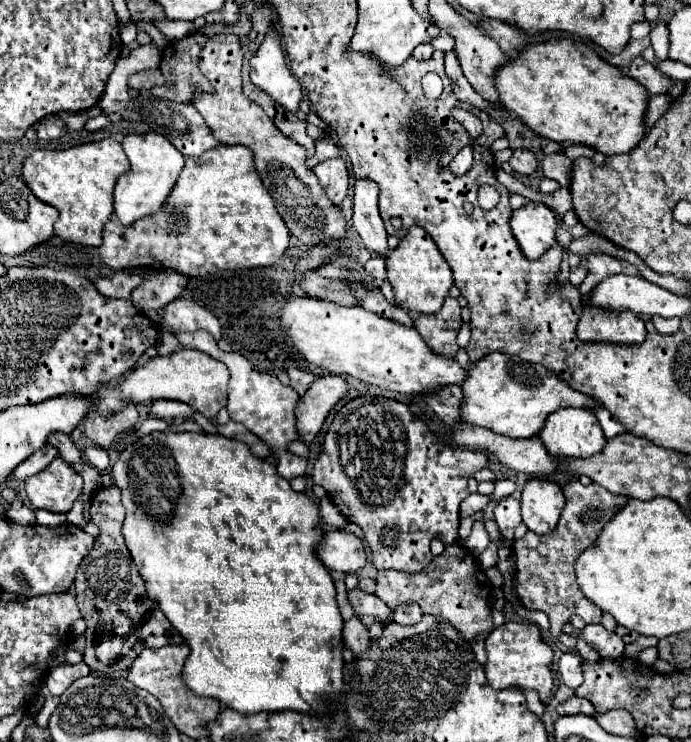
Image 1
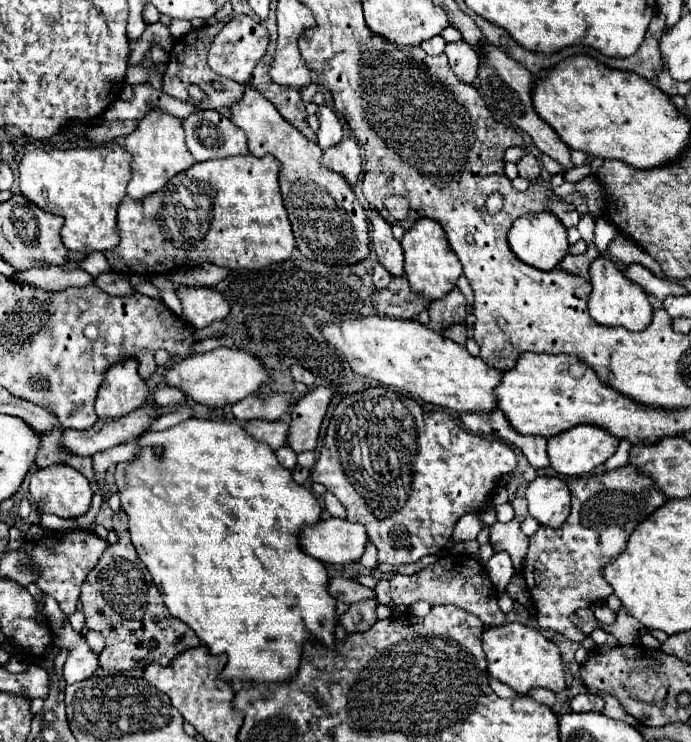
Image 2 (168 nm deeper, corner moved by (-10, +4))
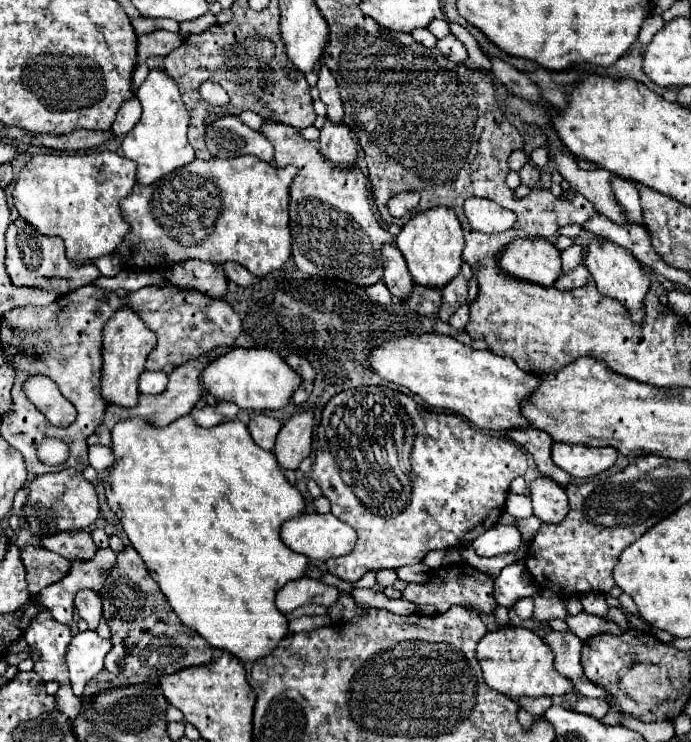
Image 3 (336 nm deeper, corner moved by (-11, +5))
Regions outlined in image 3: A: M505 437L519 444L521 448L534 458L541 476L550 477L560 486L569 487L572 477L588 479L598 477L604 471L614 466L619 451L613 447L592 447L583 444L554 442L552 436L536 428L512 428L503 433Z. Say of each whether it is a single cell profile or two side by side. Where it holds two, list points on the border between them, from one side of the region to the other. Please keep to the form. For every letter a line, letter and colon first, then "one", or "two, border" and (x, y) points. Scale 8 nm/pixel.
A: two, border (554, 442), (551, 447), (550, 456), (553, 462), (565, 470), (571, 477)

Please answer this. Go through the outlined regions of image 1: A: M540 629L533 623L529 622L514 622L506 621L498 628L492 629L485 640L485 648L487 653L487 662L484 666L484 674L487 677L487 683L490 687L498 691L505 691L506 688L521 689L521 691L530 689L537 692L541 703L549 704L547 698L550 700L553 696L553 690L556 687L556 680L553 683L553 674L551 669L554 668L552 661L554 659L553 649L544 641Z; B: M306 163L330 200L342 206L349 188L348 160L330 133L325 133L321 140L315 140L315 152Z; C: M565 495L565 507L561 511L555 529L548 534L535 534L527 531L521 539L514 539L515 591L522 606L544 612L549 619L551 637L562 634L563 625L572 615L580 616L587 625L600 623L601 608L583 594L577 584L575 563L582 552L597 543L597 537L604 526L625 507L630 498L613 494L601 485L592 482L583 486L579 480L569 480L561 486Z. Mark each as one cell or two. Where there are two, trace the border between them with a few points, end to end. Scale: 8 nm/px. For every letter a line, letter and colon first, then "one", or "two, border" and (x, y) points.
A: one
B: two, border (340, 155), (324, 159), (311, 168)
C: one

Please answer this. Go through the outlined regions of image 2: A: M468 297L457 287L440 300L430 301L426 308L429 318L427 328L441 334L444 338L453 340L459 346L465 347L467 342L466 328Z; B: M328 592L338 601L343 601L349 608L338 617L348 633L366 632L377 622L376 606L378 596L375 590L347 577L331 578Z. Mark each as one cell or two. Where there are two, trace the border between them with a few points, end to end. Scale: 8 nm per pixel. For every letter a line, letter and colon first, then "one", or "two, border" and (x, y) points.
A: one
B: two, border (377, 601), (369, 598), (349, 605)

